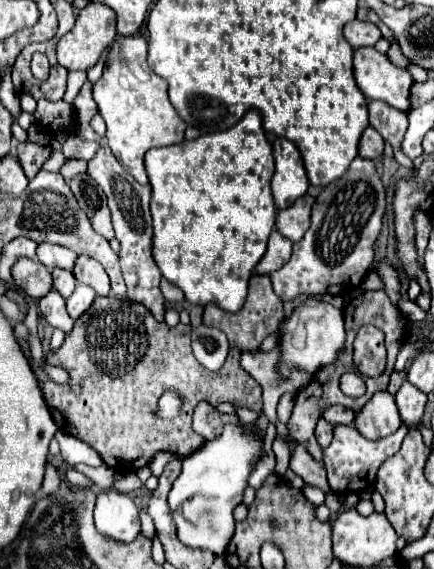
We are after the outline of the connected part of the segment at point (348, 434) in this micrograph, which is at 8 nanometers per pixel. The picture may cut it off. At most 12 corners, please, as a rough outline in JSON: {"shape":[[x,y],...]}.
{"shape":[[336,426],[324,448],[338,494],[374,486],[380,464],[400,450],[408,428],[372,442]]}

